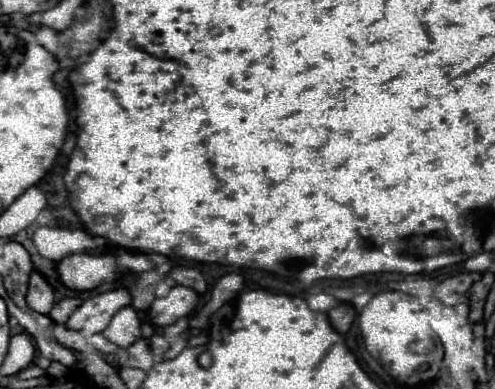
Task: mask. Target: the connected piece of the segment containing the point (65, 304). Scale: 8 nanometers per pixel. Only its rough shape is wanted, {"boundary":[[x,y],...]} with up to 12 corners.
{"boundary":[[63,299],[49,313],[49,319],[63,325],[77,307],[77,299]]}

